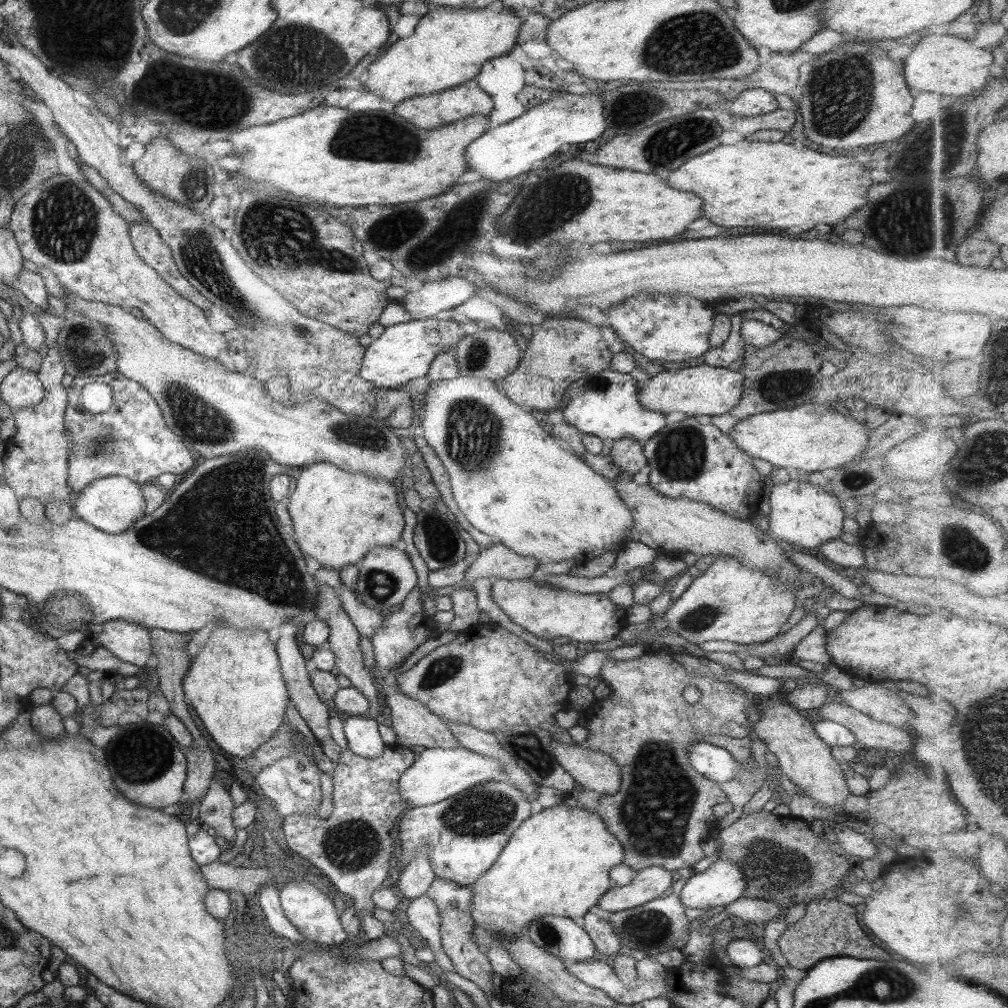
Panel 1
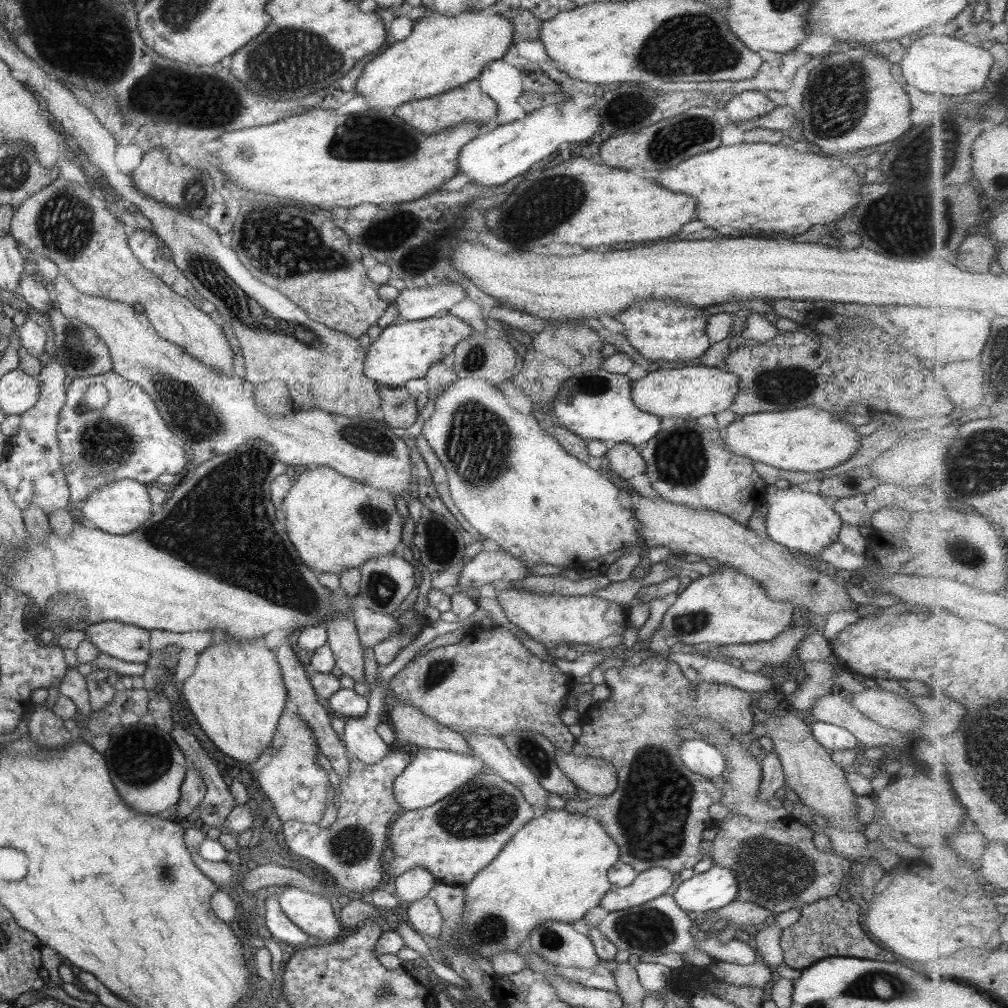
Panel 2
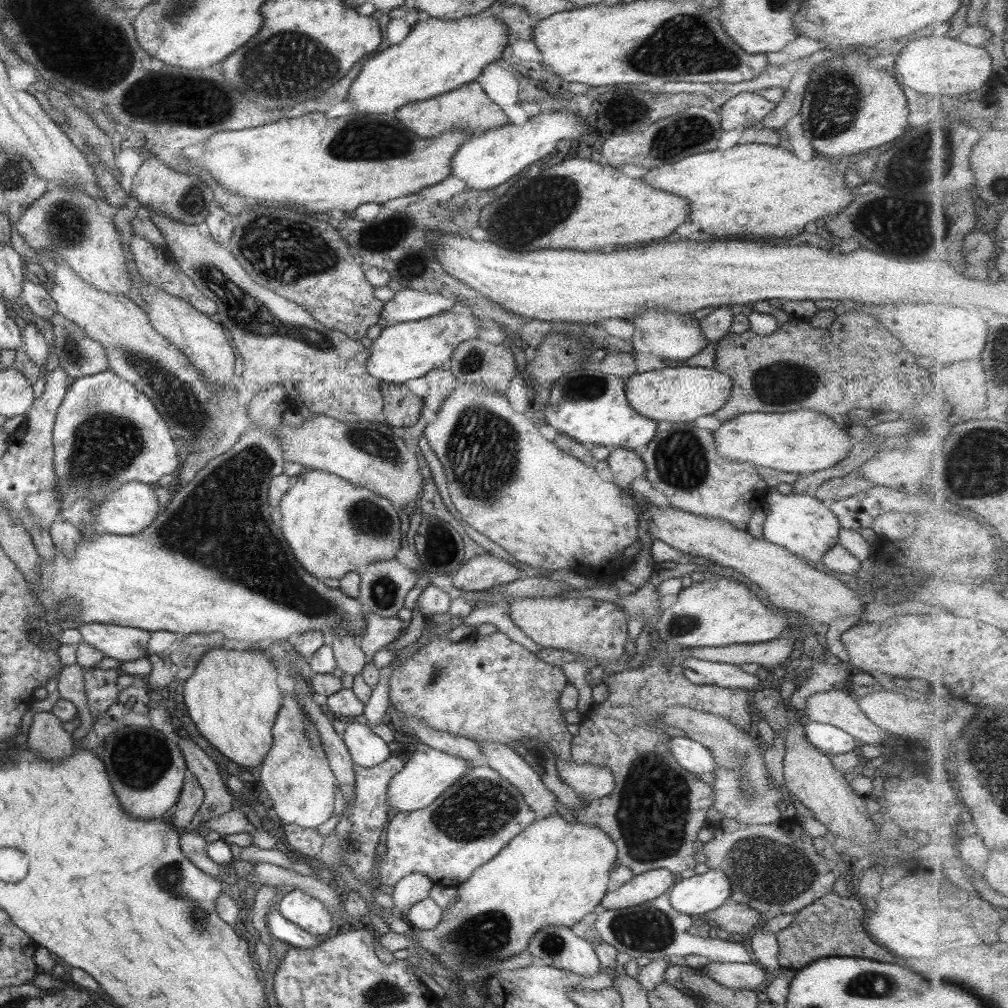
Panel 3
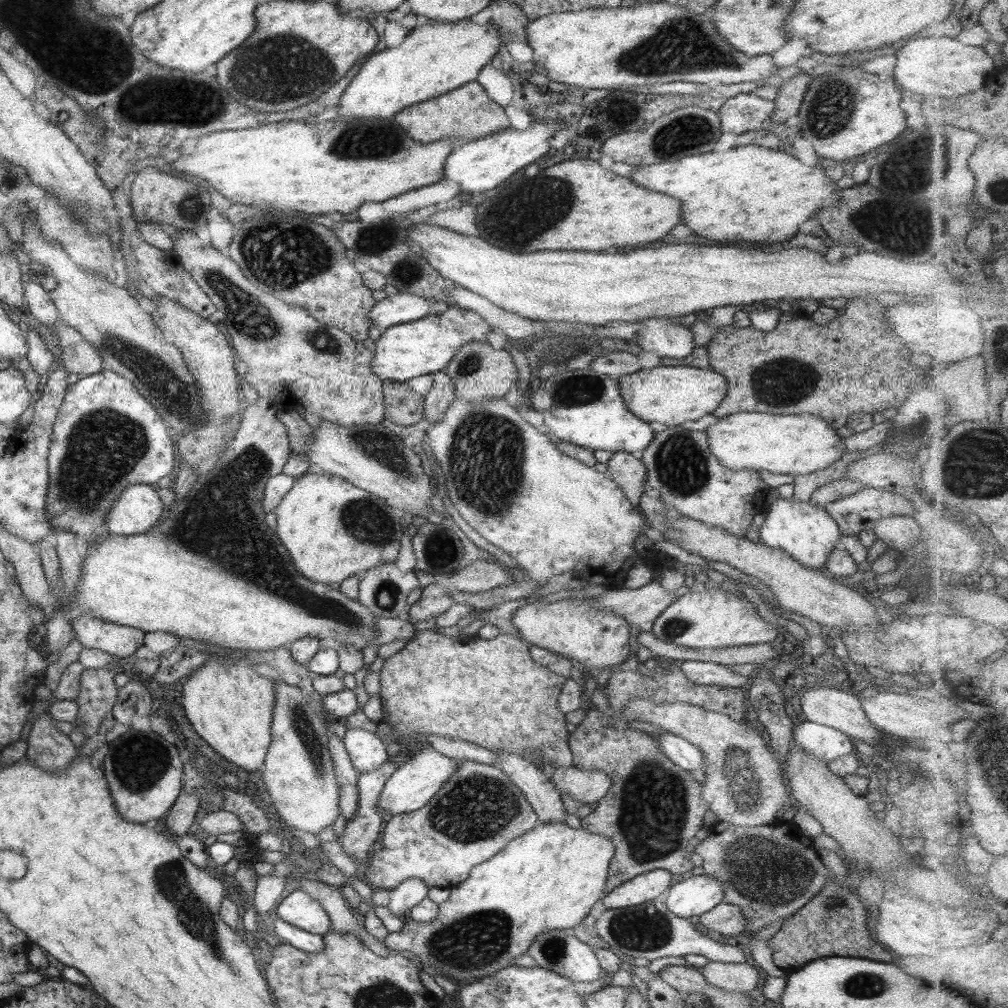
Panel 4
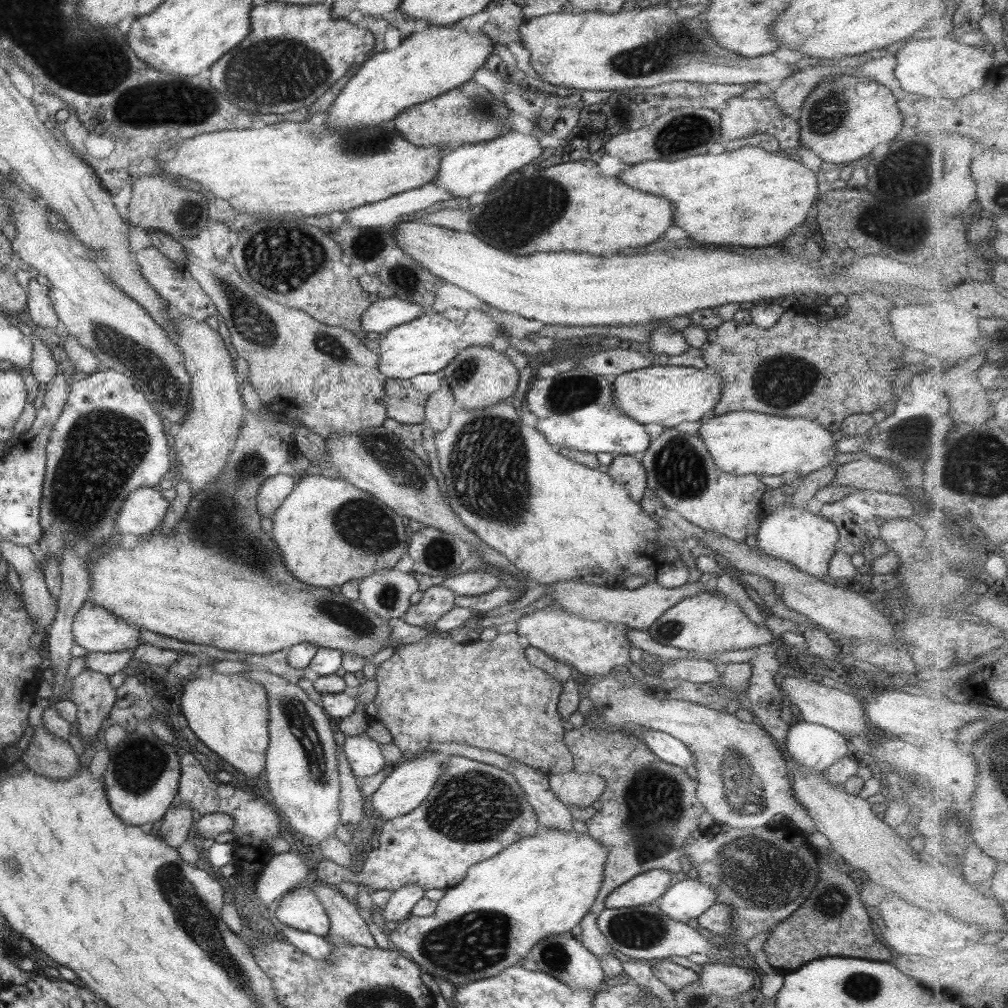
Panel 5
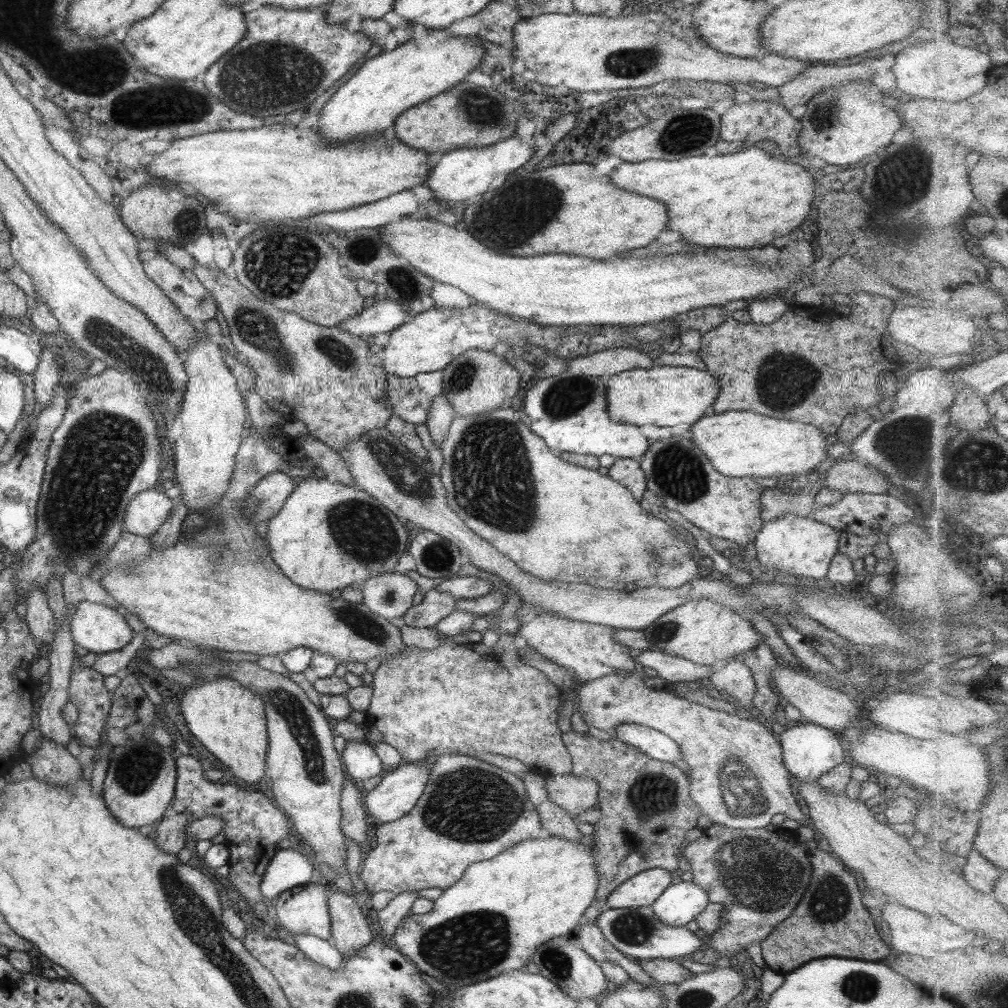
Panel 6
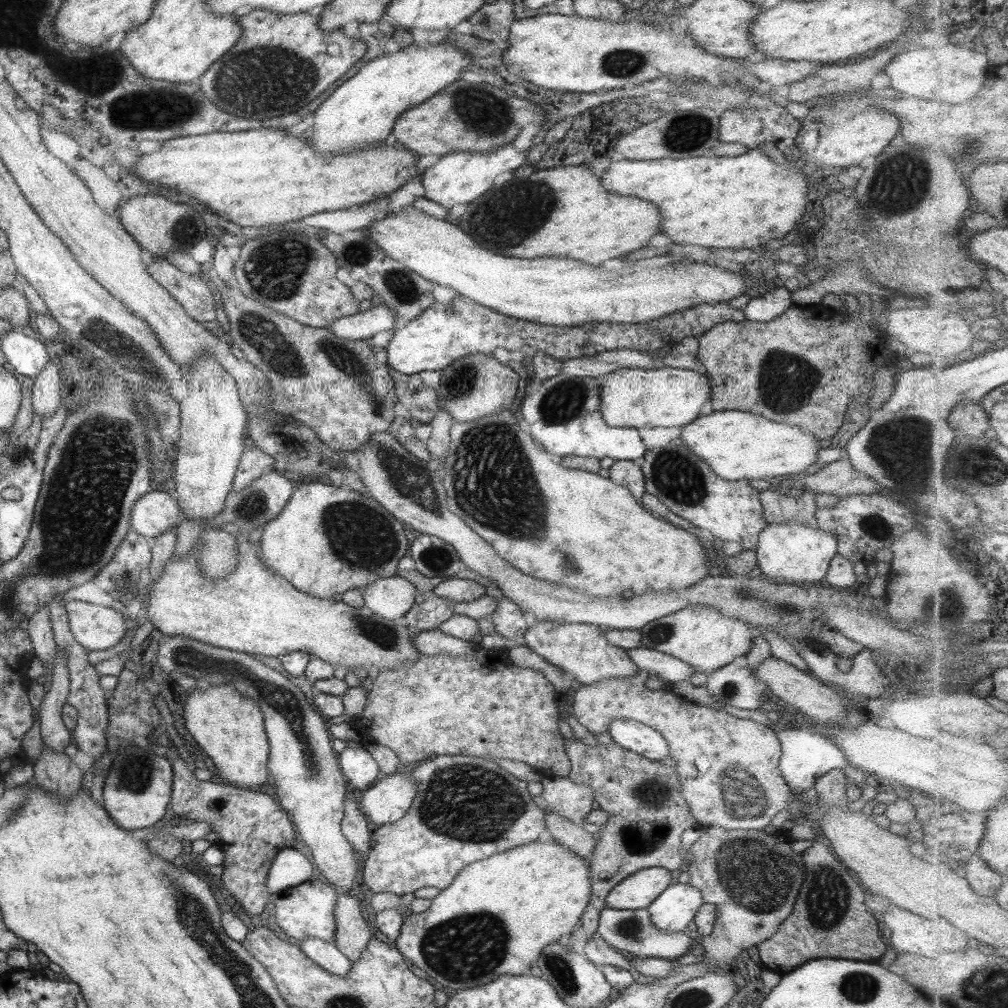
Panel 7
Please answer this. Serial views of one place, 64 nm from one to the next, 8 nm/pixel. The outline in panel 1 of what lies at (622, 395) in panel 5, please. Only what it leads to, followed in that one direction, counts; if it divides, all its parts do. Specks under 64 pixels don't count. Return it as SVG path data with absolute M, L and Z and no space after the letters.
M704 364L678 369L675 372L659 372L646 381L639 386L637 392L639 405L643 409L663 415L669 412L682 412L685 417L717 416L739 404L743 392L742 374L737 371L731 372L727 368L715 368Z

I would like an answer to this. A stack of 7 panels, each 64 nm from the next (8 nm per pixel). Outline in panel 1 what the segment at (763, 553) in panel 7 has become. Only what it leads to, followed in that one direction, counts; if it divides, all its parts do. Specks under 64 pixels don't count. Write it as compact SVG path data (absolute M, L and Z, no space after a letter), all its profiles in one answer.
M789 479L785 484L773 485L768 498L767 532L779 543L815 553L820 544L839 538L842 520L845 518L839 506L840 500L825 492L822 487Z

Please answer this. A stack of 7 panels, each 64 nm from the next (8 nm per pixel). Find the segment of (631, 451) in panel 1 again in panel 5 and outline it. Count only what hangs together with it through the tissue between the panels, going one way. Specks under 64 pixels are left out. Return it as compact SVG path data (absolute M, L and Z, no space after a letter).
M617 454L613 457L605 473L617 484L623 485L631 500L639 503L646 488L646 473L639 462L639 457L623 454Z

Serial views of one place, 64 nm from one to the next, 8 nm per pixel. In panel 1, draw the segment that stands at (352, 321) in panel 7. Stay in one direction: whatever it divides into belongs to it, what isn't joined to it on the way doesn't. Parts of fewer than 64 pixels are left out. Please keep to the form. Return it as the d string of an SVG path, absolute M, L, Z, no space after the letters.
M447 276L426 282L413 292L406 292L398 302L411 320L421 316L439 317L473 296L474 284L461 276Z

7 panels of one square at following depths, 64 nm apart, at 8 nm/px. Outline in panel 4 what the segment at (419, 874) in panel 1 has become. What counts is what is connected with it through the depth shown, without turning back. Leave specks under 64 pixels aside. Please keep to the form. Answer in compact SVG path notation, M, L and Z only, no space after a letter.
M409 878L388 891L389 902L387 910L393 916L402 918L402 914L409 912L413 905L426 897L428 888L417 878Z

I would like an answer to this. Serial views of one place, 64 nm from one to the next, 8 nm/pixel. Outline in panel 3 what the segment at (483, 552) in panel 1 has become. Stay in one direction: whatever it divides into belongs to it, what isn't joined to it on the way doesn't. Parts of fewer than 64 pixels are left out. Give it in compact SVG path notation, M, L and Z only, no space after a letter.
M490 553L480 554L460 565L450 584L463 591L482 591L518 578L519 570Z

